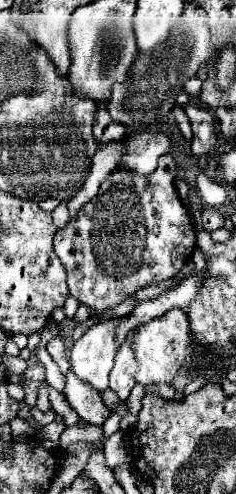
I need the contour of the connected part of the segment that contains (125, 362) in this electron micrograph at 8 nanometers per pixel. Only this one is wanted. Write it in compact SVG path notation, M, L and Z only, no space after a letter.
M134 327L132 331L128 331L128 337L126 341L122 343L122 347L118 349L118 355L116 355L116 363L114 363L114 369L110 371L110 389L116 391L116 395L126 401L126 397L130 395L132 387L136 385L134 381L134 373L136 373L136 357L134 357L134 349L132 349L132 333L136 331L138 327Z

